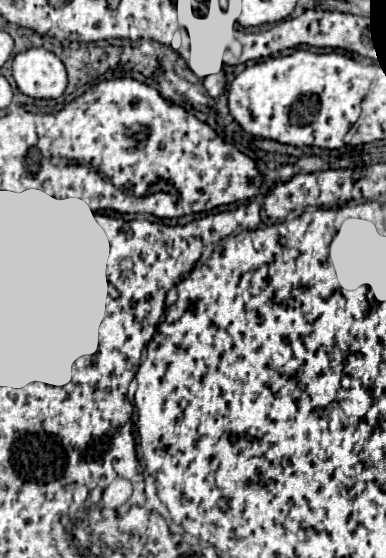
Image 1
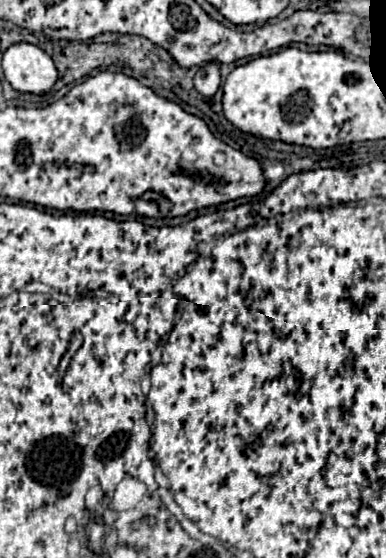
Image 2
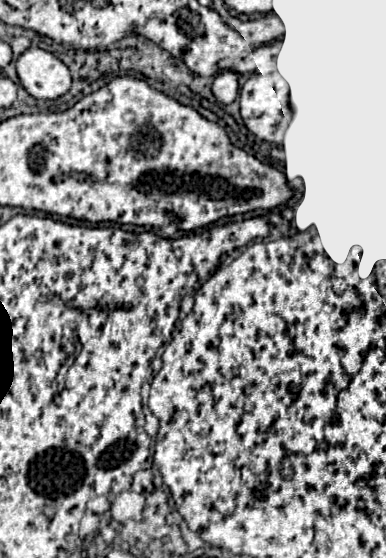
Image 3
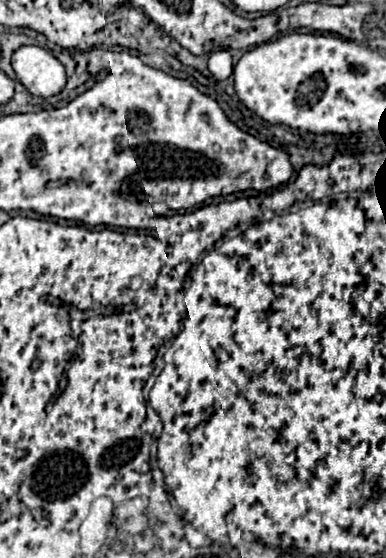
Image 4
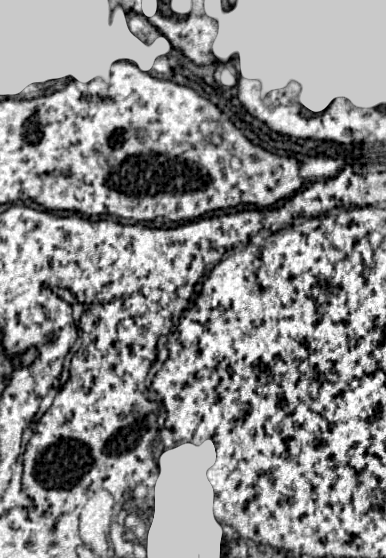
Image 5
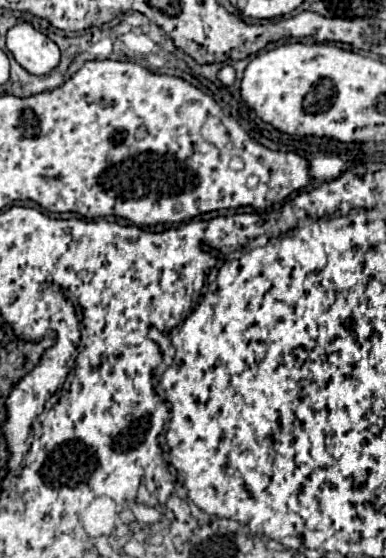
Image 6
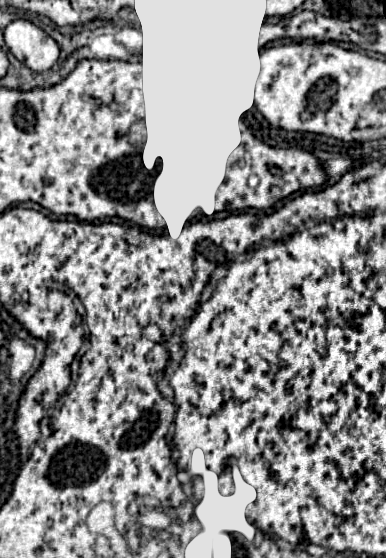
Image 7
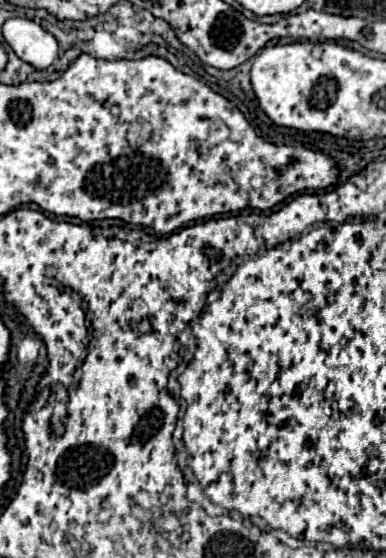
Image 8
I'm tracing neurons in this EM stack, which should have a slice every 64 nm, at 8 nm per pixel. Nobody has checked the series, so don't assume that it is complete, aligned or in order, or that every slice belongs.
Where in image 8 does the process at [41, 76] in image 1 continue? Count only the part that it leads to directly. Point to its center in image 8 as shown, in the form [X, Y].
[28, 40]

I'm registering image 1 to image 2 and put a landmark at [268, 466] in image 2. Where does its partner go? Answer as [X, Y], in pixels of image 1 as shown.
[258, 466]

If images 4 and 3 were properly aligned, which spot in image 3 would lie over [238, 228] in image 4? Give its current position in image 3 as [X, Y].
[245, 249]

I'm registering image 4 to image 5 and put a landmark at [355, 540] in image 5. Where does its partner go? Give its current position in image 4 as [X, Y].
[353, 529]

